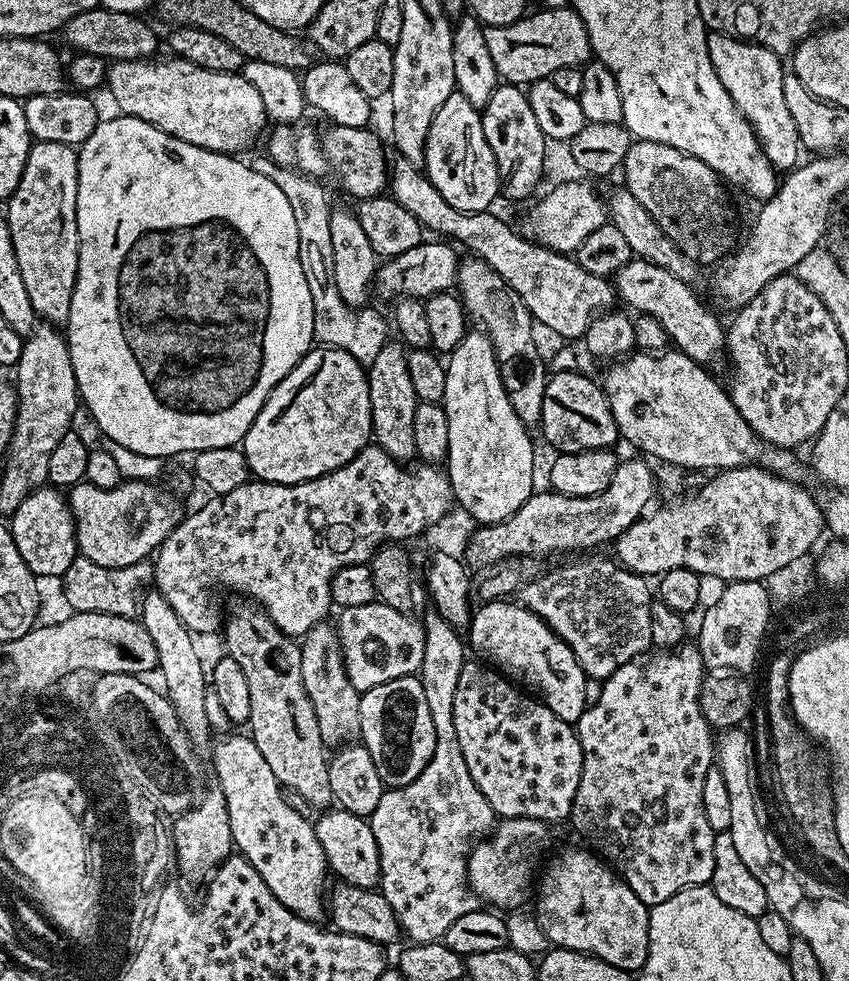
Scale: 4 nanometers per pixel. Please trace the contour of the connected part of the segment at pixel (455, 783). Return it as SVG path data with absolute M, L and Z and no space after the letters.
M428 610L422 623L424 649L418 678L434 721L434 754L414 782L384 791L370 817L380 859L378 891L390 902L401 933L413 944L443 941L446 930L462 914L477 911L478 898L468 886L468 840L479 841L494 828L490 802L474 786L454 731L454 694L458 694L458 678L466 663L465 637L435 610Z

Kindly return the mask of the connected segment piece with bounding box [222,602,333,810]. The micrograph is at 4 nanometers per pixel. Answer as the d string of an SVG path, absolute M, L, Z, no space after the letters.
M252 602L240 603L244 604L234 605L232 613L229 616L227 613L226 619L222 624L222 637L224 636L224 644L228 647L225 648L227 655L232 656L234 662L238 662L238 666L242 666L242 674L246 674L246 682L250 686L250 718L248 719L247 727L250 729L252 741L258 746L258 750L262 753L262 758L266 758L266 763L268 763L270 770L274 773L274 778L278 778L281 788L298 794L301 798L306 798L309 809L327 809L333 803L332 791L330 790L330 770L328 769L330 756L326 751L325 744L322 742L322 736L318 734L318 720L314 718L314 708L310 706L310 698L302 686L302 654L300 653L300 644L293 637L287 636L282 630L278 630L276 623L265 614L263 608Z

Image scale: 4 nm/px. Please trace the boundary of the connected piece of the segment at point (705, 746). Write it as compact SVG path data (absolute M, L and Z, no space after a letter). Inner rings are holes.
M685 642L675 650L660 650L655 654L657 656L649 655L643 662L633 662L614 670L614 674L603 681L598 702L585 707L584 713L576 721L576 737L582 746L582 778L578 778L578 794L574 794L570 817L570 824L576 827L577 834L585 836L616 875L628 883L642 903L649 906L666 902L666 898L674 898L674 894L683 888L693 888L711 881L714 874L714 838L717 834L710 822L706 822L706 810L702 810L702 782L706 782L706 774L714 767L714 730L700 709L700 688L706 679L704 660L699 647L691 642Z

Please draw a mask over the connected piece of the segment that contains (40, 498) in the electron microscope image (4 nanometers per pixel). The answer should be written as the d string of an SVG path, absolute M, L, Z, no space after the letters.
M51 486L35 488L24 499L22 506L11 512L10 527L14 546L18 546L18 554L22 554L22 562L26 562L32 575L37 578L61 578L78 555L72 511L69 510L65 493L61 489Z

